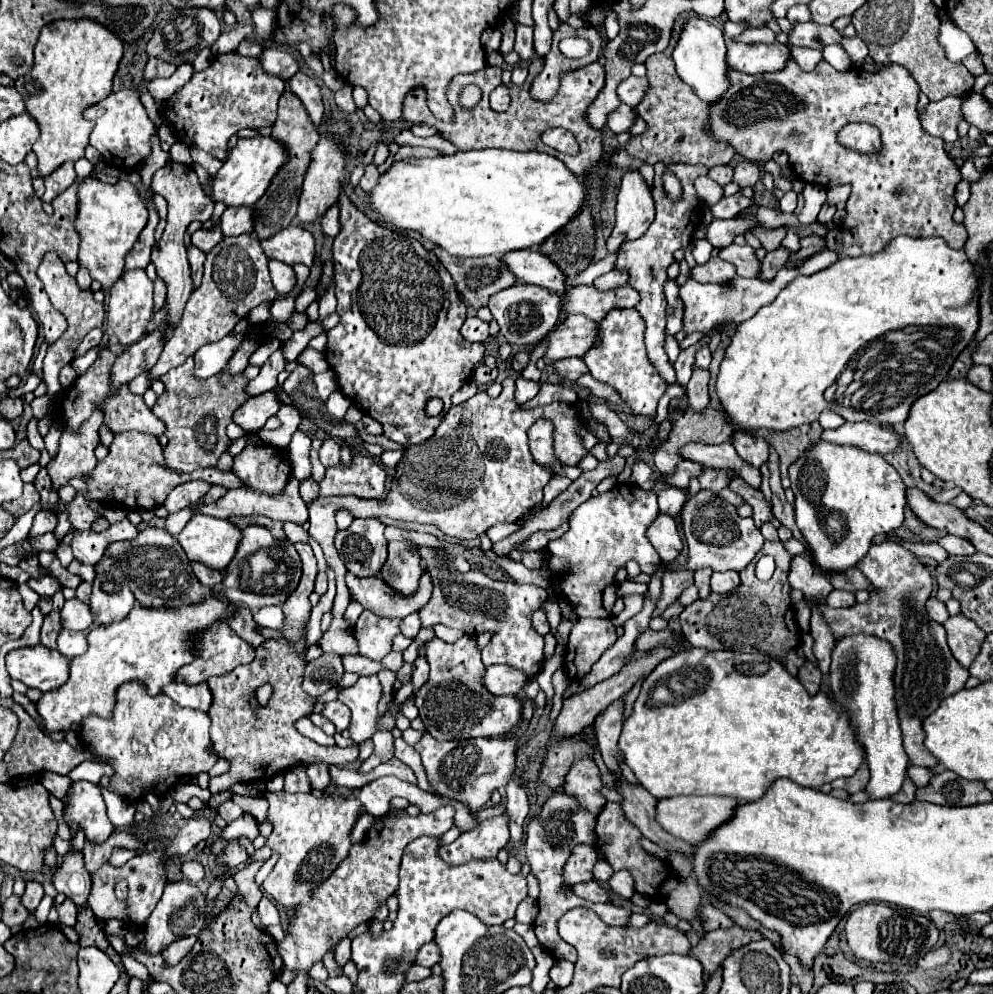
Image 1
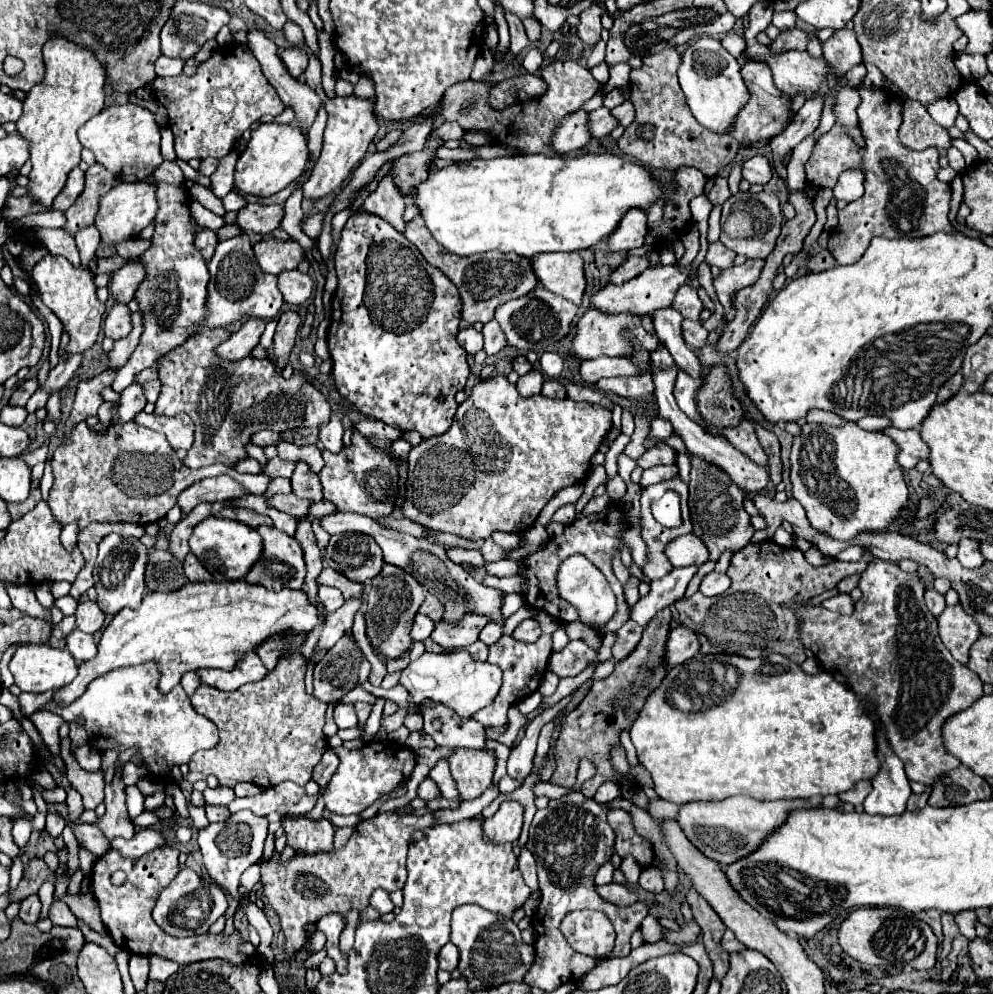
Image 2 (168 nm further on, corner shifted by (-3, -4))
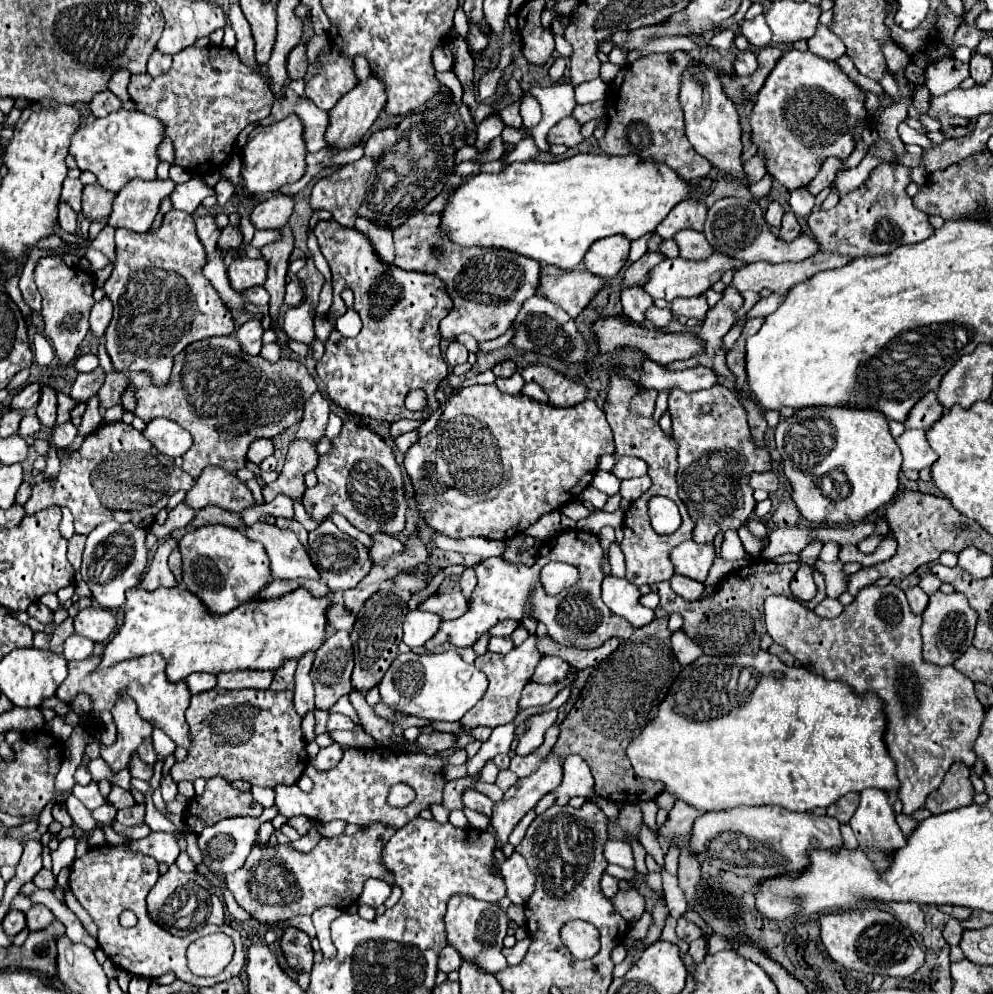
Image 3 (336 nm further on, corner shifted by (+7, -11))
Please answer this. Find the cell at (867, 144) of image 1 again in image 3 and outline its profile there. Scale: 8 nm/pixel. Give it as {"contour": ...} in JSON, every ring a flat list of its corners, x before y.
{"contour":[[788,50,778,60,752,110,752,140,766,154,768,172,788,190,808,186,830,156,844,160,854,150,854,128,866,118,866,94,832,60]]}

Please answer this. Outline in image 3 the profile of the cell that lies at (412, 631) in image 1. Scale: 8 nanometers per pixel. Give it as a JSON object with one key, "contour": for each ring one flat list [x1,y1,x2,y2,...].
{"contour":[[412,610,406,614,404,620,404,644,408,648,418,648,424,646,440,628,442,618,432,612,422,612,422,610]]}

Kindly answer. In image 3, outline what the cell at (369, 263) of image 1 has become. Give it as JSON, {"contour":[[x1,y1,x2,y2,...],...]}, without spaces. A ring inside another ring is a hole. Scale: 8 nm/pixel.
{"contour":[[320,220,314,226,314,234,320,244,320,252,324,254,326,262,332,270,332,286,334,286,334,302,328,310,326,320,330,324,336,324,336,320,346,312,346,304,340,298,340,292,344,288,350,288,354,292,354,310,362,318,362,332,356,338,344,338,338,330,332,330,326,352,318,360,316,370,320,380,326,384,328,396,344,410,350,410,352,414,396,422,400,418,408,420,426,420,432,410,438,408,438,400,434,398,434,392,438,390,438,384,446,378,448,366,444,364,444,358,440,354,440,332,438,324,440,320,450,312,452,300,446,292,446,284,426,272,406,272,396,266,386,266,376,260,376,254,372,252,372,246,368,244,368,238,356,232,354,228,344,228,336,224,336,220],[410,390,424,390,426,392,426,408,420,412,412,412,404,406,404,398]]}

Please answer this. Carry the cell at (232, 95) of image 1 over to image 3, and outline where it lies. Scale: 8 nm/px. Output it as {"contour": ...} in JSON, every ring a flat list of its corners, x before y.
{"contour":[[188,46,174,56,166,74,132,74,128,84,136,110,164,120,166,136,174,144,174,164,190,174,220,168,232,154,238,134,272,110,274,96,258,70,246,68,234,50,224,46]]}

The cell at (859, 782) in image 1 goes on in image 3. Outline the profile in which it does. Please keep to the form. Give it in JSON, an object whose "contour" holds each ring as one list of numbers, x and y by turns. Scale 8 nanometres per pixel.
{"contour":[[850,792,850,794,842,796,840,800,836,800,836,802,826,810,826,814,832,816,832,818,836,818,840,824,848,824,850,818,852,818,852,814,854,814,856,808,858,808,858,802,860,802,860,794,858,794,858,792]]}

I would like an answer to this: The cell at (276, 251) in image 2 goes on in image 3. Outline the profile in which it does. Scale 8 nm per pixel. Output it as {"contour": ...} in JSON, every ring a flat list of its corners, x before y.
{"contour":[[244,256,228,264,228,280,236,292,246,292,248,288,262,286,266,280,266,272,268,272,268,266,264,264,262,258,250,260]]}

